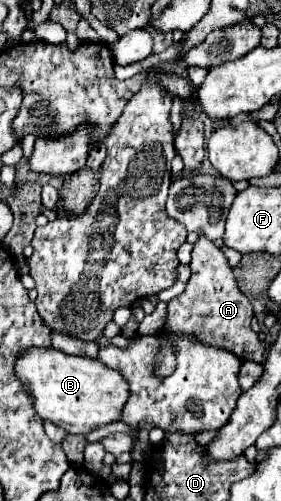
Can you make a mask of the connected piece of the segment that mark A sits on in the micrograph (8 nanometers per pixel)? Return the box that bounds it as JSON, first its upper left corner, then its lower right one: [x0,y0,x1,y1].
[165,235,265,361]

